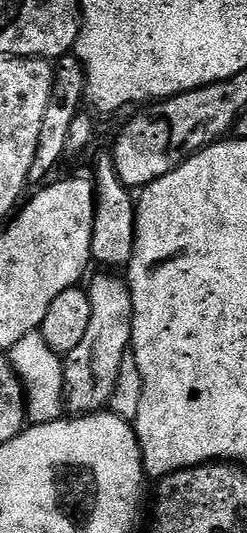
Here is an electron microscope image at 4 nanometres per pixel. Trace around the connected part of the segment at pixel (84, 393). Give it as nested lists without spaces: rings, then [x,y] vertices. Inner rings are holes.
[[[96,272],[91,275],[92,283],[86,286],[90,296],[90,325],[78,348],[63,359],[64,363],[64,405],[73,415],[91,414],[105,409],[120,382],[120,369],[124,366],[124,354],[129,353],[132,344],[132,293],[128,291],[123,277],[115,278],[112,272]]]

